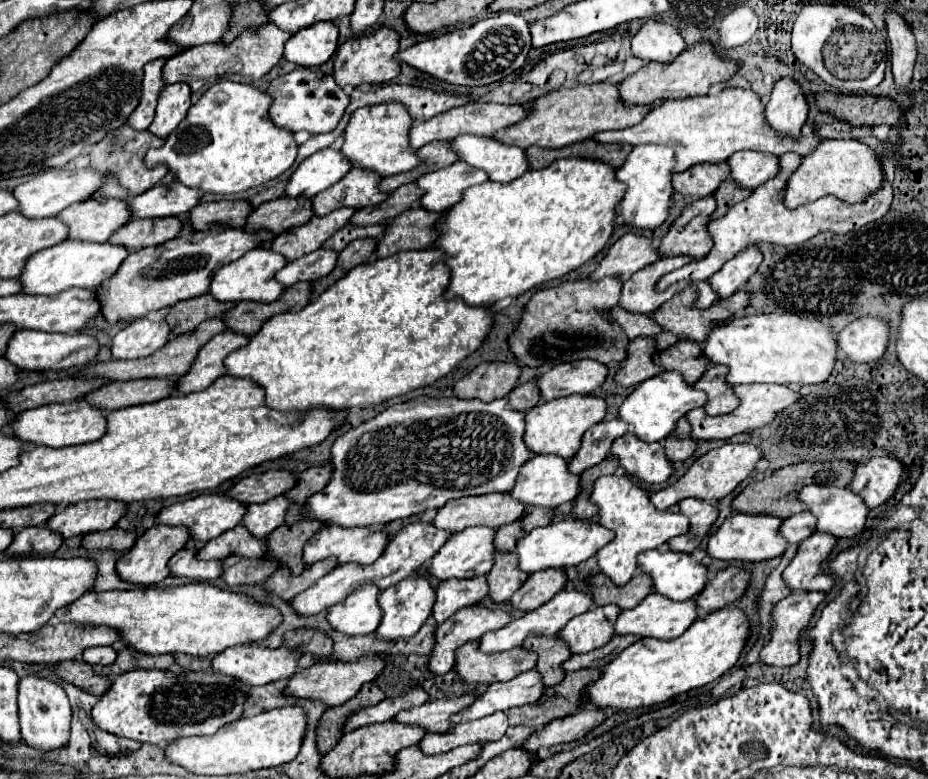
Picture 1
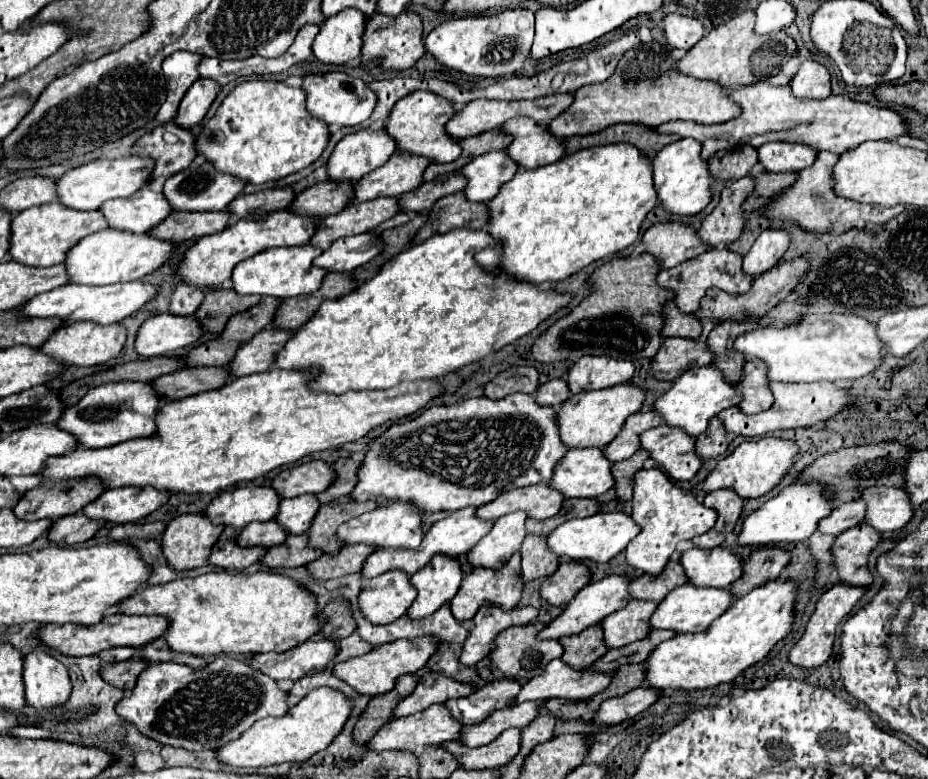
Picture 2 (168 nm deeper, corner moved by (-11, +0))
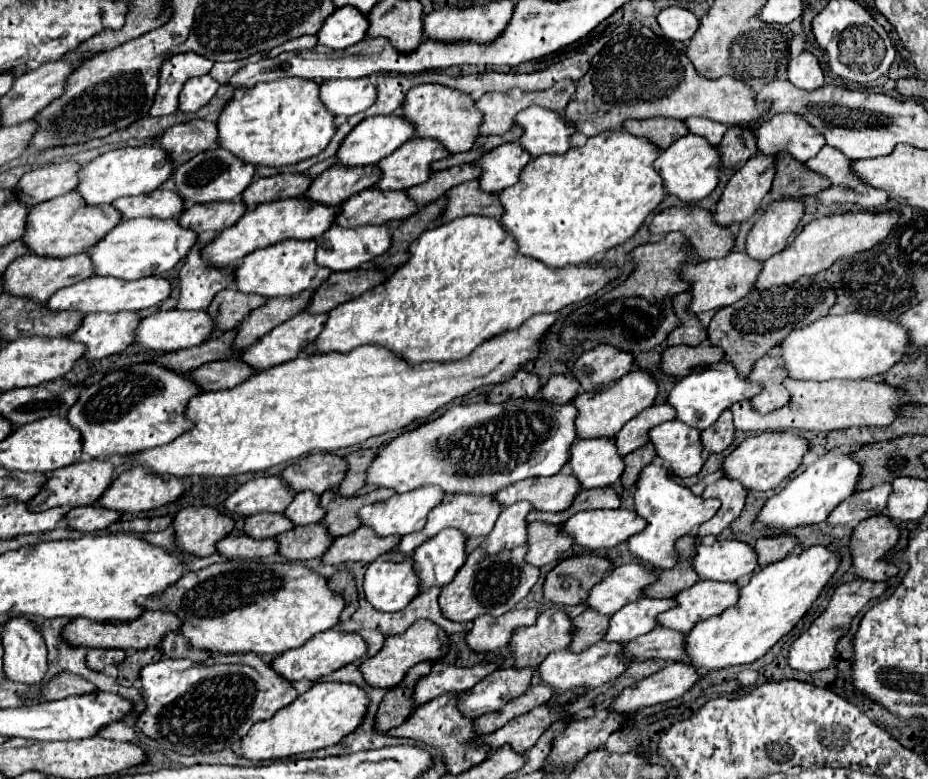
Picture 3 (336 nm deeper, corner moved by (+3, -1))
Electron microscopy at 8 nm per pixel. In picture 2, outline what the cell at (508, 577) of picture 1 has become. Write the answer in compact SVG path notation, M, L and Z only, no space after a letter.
M526 536L522 548L522 580L532 582L538 578L546 578L556 572L558 556L554 552L546 552L546 536Z

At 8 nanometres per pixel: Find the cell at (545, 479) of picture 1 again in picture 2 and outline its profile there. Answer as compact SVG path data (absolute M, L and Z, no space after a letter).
M570 448L550 478L550 486L566 498L596 498L612 484L610 462L598 448Z

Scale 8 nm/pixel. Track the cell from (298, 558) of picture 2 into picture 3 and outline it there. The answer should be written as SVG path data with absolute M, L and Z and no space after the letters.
M322 523L294 527L288 533L280 533L276 539L280 543L280 553L288 561L306 561L322 557L334 543L334 537L328 533L328 527Z

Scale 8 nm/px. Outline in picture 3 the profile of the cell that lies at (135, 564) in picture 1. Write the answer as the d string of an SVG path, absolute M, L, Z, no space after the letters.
M186 507L174 517L176 543L198 557L216 553L216 543L234 529L234 519L214 507Z

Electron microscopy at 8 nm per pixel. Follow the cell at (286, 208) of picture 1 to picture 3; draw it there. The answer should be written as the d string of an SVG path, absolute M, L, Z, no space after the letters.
M334 165L318 175L306 195L324 205L340 205L348 201L352 195L374 187L380 181L378 165L362 165L362 167L344 167Z

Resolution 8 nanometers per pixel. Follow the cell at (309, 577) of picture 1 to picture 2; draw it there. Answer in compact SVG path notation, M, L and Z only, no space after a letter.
M366 544L344 546L336 556L320 556L318 560L306 564L306 570L314 580L330 580L354 574L358 568L362 568L362 560L366 560L370 552L374 552L374 548L366 548Z

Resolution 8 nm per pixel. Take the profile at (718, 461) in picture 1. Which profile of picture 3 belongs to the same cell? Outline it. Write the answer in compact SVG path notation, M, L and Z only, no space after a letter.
M772 431L772 433L760 433L756 437L744 439L724 461L724 473L726 477L738 479L746 489L750 491L768 491L776 489L782 479L790 477L800 465L804 455L808 453L810 441L806 437L790 433L790 431Z

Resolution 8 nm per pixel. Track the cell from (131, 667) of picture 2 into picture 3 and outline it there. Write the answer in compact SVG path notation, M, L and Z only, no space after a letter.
M152 647L152 649L142 649L132 653L130 657L126 657L120 665L118 665L118 681L126 687L132 687L138 683L140 679L140 669L148 663L154 663L162 657L162 651Z

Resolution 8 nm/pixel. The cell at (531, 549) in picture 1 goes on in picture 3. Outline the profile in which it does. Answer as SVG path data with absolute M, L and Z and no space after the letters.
M594 509L576 513L562 527L578 545L596 551L630 539L646 527L646 521L628 509Z

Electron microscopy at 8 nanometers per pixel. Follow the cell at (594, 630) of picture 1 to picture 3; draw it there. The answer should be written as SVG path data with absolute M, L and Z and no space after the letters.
M642 597L642 601L634 601L610 617L610 629L604 639L628 643L640 635L646 635L658 625L656 617L672 607L676 607L676 601L672 599Z

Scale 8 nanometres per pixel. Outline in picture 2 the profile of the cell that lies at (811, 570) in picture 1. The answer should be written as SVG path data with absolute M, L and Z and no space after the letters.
M864 524L862 528L854 526L836 536L830 554L834 558L834 568L840 576L840 582L850 586L868 586L872 582L866 564L868 552L876 548L878 542L880 534L874 532L874 528L866 528Z

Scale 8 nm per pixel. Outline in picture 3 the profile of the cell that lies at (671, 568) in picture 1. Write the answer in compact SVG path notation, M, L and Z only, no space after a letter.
M726 539L726 541L716 541L712 545L700 543L696 547L692 563L700 579L734 583L736 579L752 575L756 571L758 555L748 543Z

